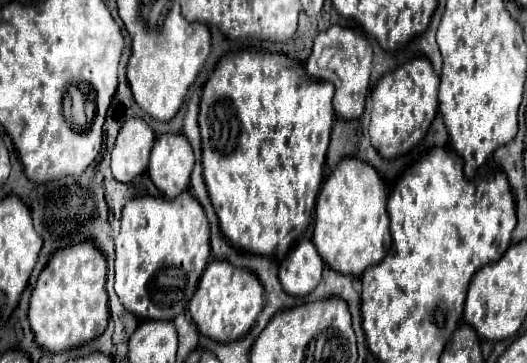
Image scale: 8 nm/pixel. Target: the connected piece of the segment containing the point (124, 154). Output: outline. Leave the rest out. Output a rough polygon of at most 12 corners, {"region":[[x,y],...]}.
{"region":[[128,119],[112,149],[112,175],[130,183],[148,169],[156,135]]}

